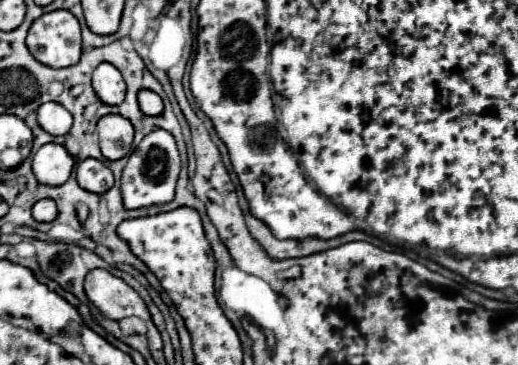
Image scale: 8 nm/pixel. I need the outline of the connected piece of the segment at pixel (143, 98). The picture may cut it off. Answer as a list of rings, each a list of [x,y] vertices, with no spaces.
[[[142,90],[138,94],[138,104],[140,104],[140,110],[144,116],[158,116],[164,110],[160,96],[150,90]]]

